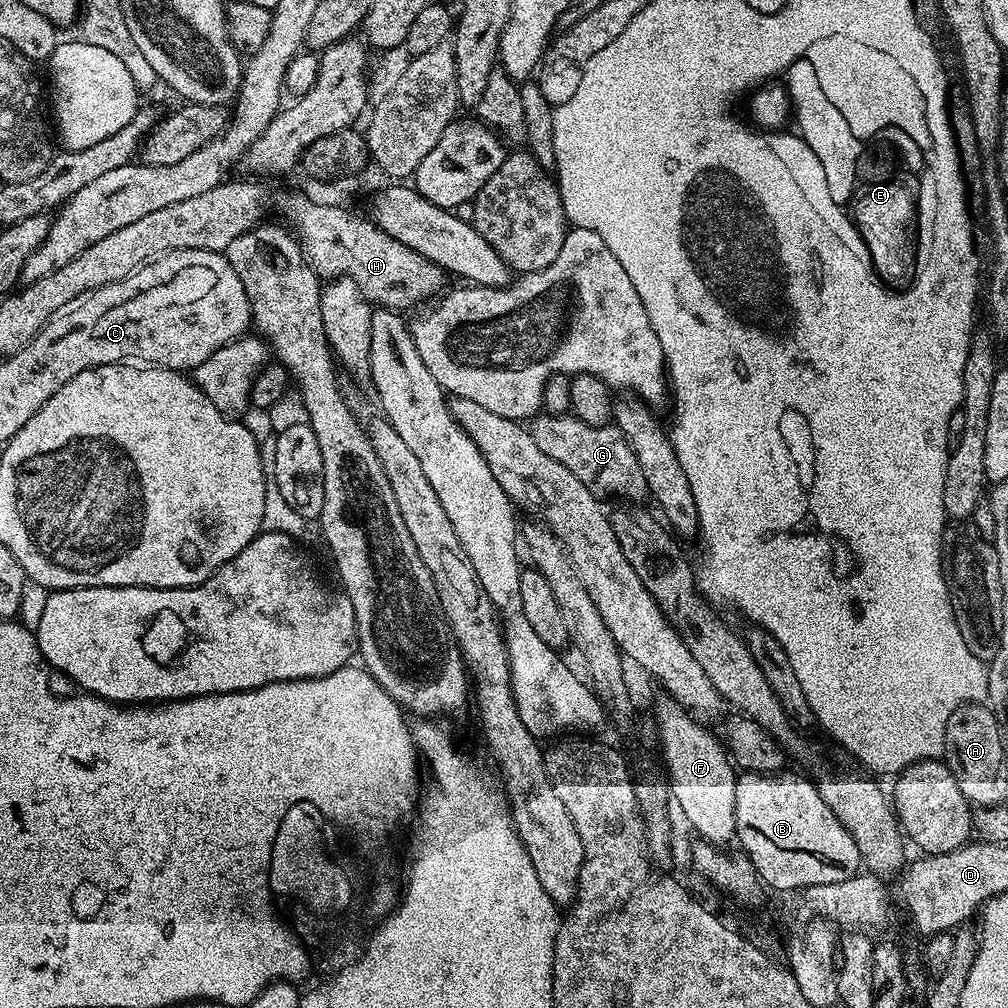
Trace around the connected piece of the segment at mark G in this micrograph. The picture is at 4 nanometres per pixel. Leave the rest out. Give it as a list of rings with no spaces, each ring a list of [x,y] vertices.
[[[542,412],[534,416],[528,426],[534,442],[556,462],[562,462],[575,477],[598,498],[625,496],[625,501],[640,502],[648,496],[646,478],[642,478],[642,466],[630,450],[630,442],[615,425],[588,426],[569,413],[550,415]]]

